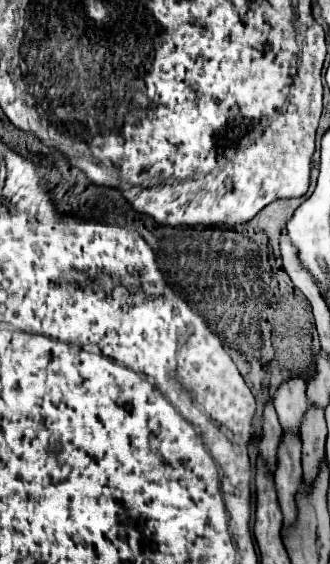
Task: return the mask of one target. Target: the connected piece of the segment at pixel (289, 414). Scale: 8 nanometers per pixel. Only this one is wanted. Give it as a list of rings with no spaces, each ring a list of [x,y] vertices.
[[[302,375],[290,377],[284,381],[278,391],[274,393],[274,407],[282,427],[286,429],[300,429],[300,421],[308,407],[306,397],[306,379]]]

